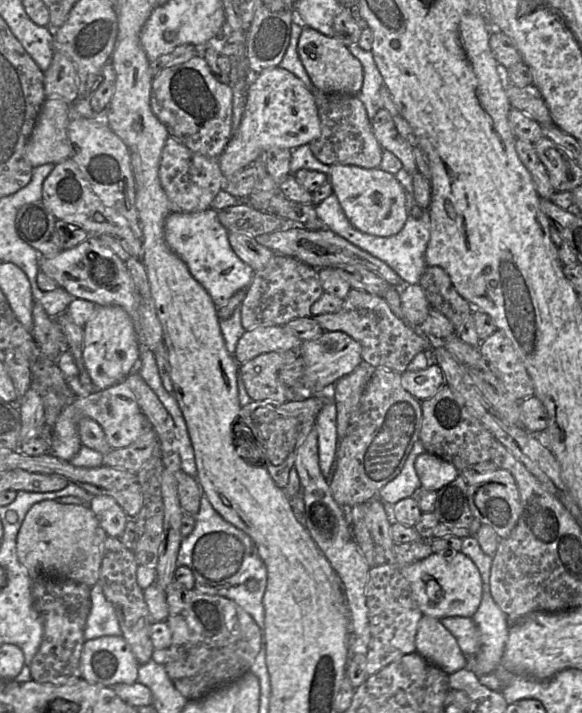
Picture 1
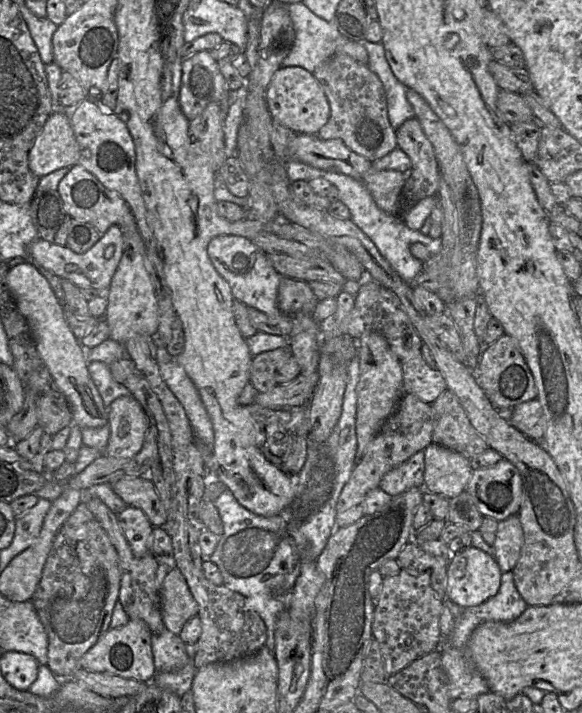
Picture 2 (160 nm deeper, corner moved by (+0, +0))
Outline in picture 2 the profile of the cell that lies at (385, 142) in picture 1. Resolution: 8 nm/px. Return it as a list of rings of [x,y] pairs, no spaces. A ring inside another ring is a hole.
[[[416,118],[396,129],[396,138],[397,147],[411,160],[411,175],[402,190],[403,213],[421,199],[436,196],[441,175],[433,146]]]

